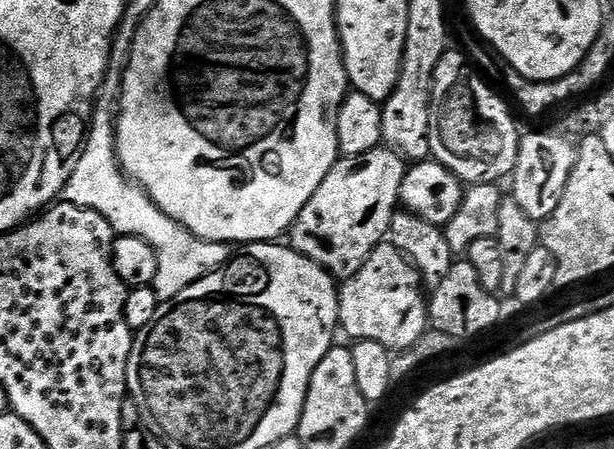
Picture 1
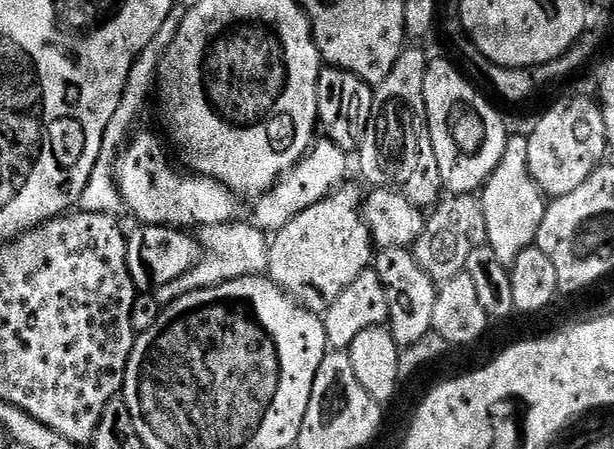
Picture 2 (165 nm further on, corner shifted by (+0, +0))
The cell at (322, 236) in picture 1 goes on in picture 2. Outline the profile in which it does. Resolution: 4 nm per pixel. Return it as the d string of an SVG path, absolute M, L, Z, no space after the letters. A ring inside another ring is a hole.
M341 186L322 202L314 202L310 210L302 210L298 218L286 222L267 245L267 275L279 288L305 308L323 314L358 278L369 271L374 260L372 235L362 215L362 192Z

